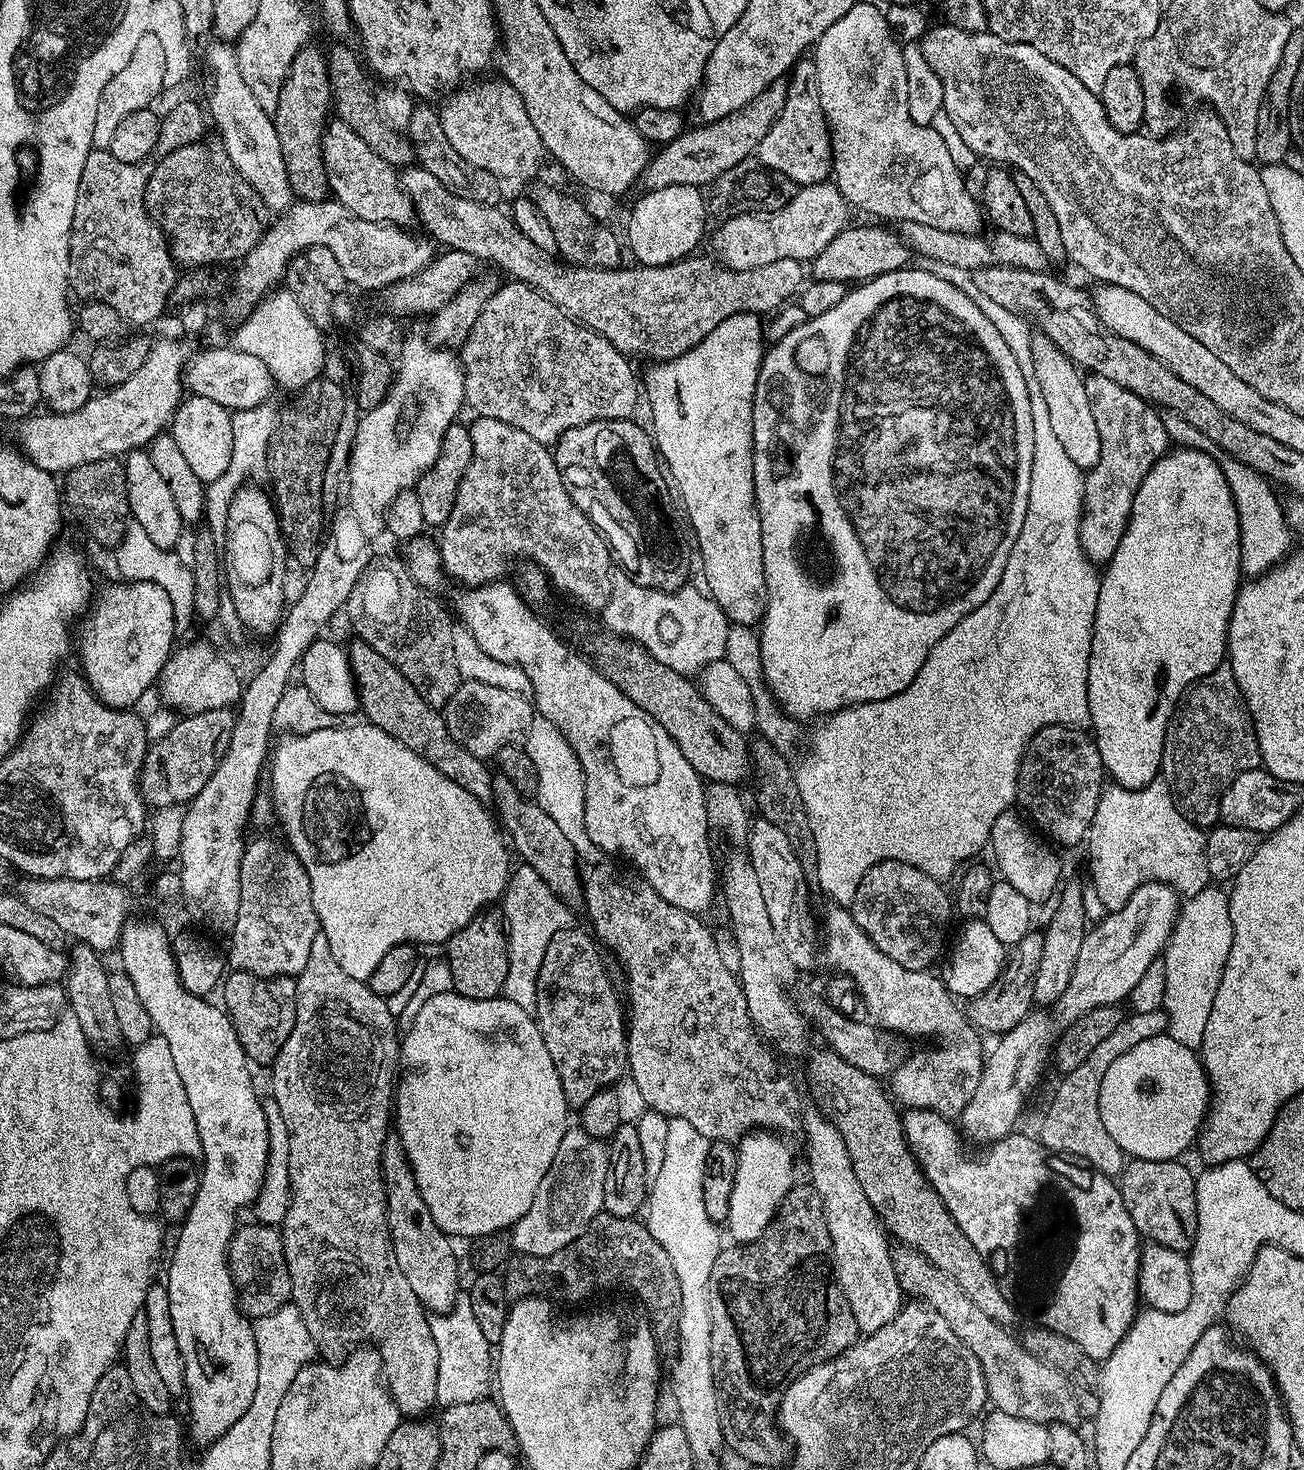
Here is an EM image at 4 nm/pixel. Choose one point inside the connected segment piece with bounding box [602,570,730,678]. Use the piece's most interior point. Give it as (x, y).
(686, 632)

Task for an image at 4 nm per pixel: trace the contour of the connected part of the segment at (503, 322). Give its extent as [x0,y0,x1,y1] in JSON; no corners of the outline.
[458,283,642,446]

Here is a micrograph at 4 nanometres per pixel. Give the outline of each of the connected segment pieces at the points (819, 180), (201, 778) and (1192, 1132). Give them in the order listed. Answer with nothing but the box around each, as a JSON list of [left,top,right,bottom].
[[758,75,832,186],[138,708,236,810],[1098,1034,1210,1160]]

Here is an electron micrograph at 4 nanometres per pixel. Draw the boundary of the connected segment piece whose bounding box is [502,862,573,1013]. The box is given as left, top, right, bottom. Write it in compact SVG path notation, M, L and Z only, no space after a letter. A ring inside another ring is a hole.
M523 862L517 863L509 871L508 885L504 887L502 897L502 915L508 934L508 969L502 993L503 999L522 1006L522 1010L535 1013L536 979L542 966L542 957L546 954L546 946L550 946L550 938L558 934L558 930L569 927L573 923L568 913L569 905L542 882L538 870L534 870Z

